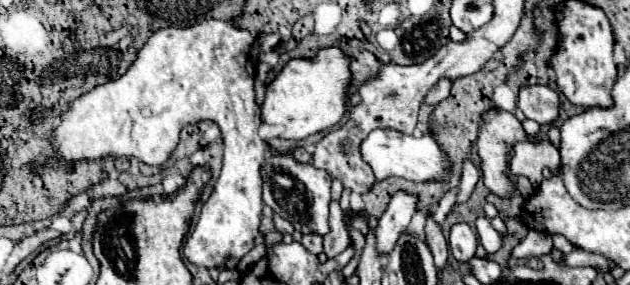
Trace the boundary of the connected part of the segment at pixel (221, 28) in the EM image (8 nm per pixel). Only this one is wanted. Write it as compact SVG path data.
M209 19L191 27L167 27L155 31L145 47L139 51L129 71L73 101L73 107L61 117L61 125L53 131L51 141L57 145L61 165L81 159L99 157L137 157L149 165L161 165L179 143L179 131L187 123L211 119L219 125L225 139L225 159L221 175L215 183L211 197L203 203L199 221L193 233L185 241L185 257L203 267L235 269L239 259L253 249L253 239L259 235L259 223L263 213L261 199L261 163L265 159L267 143L259 137L261 111L255 101L255 67L259 61L257 35L249 29L239 29L231 21Z

